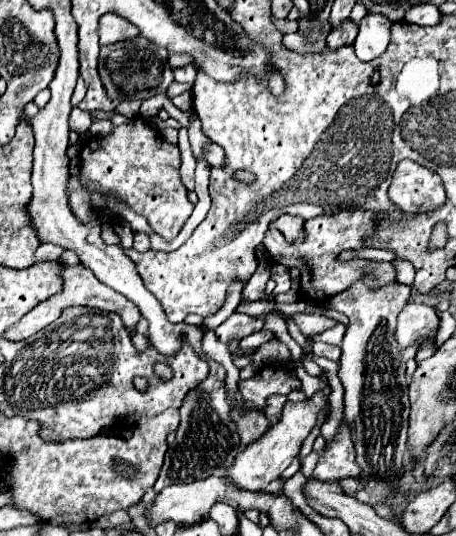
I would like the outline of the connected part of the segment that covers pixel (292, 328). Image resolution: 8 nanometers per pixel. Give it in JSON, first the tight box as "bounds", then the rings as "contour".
{"bounds":[285,318,307,357],"contour":[[[285,318],[285,321],[287,323],[288,331],[291,337],[294,338],[294,340],[301,346],[304,353],[303,356],[307,357],[307,354],[305,354],[307,353],[307,348],[306,348],[307,337],[303,335],[299,327],[292,319]]]}

